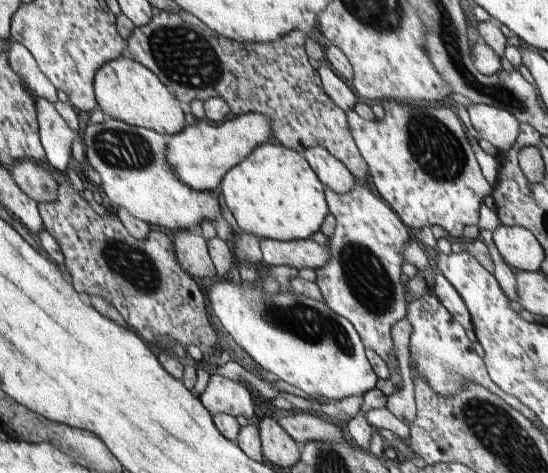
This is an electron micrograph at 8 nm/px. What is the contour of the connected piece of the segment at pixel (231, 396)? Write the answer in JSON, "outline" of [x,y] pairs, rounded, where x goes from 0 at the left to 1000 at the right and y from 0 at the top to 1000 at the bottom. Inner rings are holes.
{"outline":[[[405,793],[383,797],[365,844],[385,879],[409,873],[425,882],[447,879],[454,890],[464,882],[464,854],[456,829],[442,810],[423,808],[420,799]]]}

